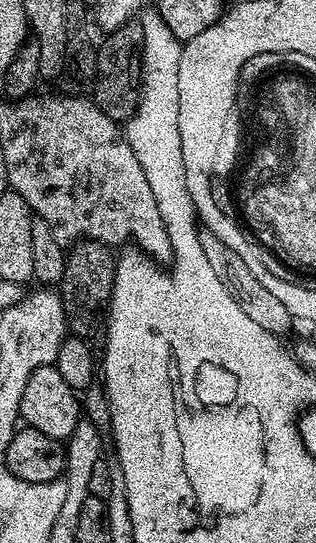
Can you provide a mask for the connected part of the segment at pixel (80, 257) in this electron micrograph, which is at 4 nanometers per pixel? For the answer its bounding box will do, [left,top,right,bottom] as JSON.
[57,238,115,338]

